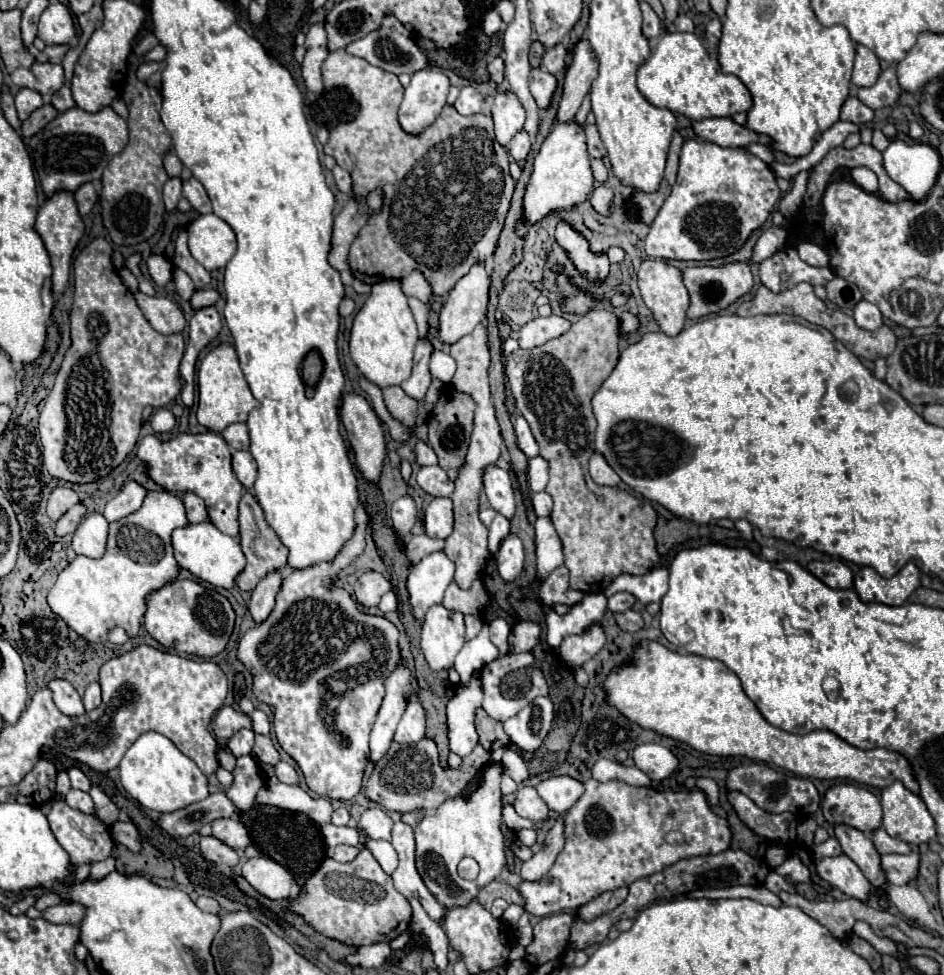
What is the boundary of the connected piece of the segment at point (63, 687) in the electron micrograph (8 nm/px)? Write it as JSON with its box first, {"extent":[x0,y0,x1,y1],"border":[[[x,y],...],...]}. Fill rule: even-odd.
{"extent":[48,680,84,716],"border":[[[52,680],[48,684],[48,688],[54,692],[54,702],[58,706],[58,710],[66,716],[80,716],[84,714],[84,704],[82,698],[78,696],[78,692],[66,682],[66,680]]]}

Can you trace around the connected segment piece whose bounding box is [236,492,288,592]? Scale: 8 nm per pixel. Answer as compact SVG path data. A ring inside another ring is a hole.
M246 492L240 500L240 544L242 544L242 550L246 554L246 568L242 570L242 574L236 578L236 584L240 590L246 590L246 592L252 592L258 584L258 580L262 580L262 576L268 576L270 572L278 572L278 570L286 570L288 564L288 552L286 552L286 546L278 540L276 532L270 528L270 524L266 524L266 518L264 518L264 512L258 504L258 500Z

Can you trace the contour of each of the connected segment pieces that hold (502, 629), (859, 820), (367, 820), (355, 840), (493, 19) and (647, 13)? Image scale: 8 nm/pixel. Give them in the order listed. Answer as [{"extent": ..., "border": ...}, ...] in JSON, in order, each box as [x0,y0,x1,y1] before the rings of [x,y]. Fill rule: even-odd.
[{"extent":[490,618,510,658],"border":[[[496,618],[496,620],[490,622],[490,640],[498,648],[498,656],[500,658],[510,652],[510,648],[508,648],[508,636],[510,636],[510,626],[506,624],[506,620]]]},{"extent":[822,784,882,836],"border":[[[854,784],[830,788],[822,800],[822,812],[828,824],[846,824],[860,832],[868,832],[868,836],[882,826],[880,800],[870,790]]]},{"extent":[360,808,392,840],"border":[[[368,808],[360,818],[360,828],[374,840],[390,840],[392,820],[382,808]]]},{"extent":[322,824,364,850],"border":[[[326,824],[322,828],[324,840],[330,848],[338,846],[338,844],[348,844],[348,846],[356,846],[360,850],[364,850],[364,844],[360,842],[360,834],[356,828],[350,826],[334,826],[334,824]]]},{"extent":[482,10,502,36],"border":[[[492,10],[492,12],[488,12],[488,14],[484,16],[482,28],[484,28],[484,34],[486,34],[486,36],[492,36],[492,34],[496,34],[496,32],[502,28],[502,20],[500,20],[500,16],[498,16],[496,10]]]},{"extent":[640,4,660,38],"border":[[[640,4],[642,8],[642,16],[644,16],[644,26],[642,32],[646,38],[656,38],[660,36],[660,18],[656,16],[656,12],[650,8],[650,4]]]}]

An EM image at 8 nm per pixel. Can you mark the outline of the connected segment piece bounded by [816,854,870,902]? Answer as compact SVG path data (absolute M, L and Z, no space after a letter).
M846 854L816 860L816 872L822 880L836 886L844 894L858 898L862 902L868 898L870 882L864 878L860 868Z

